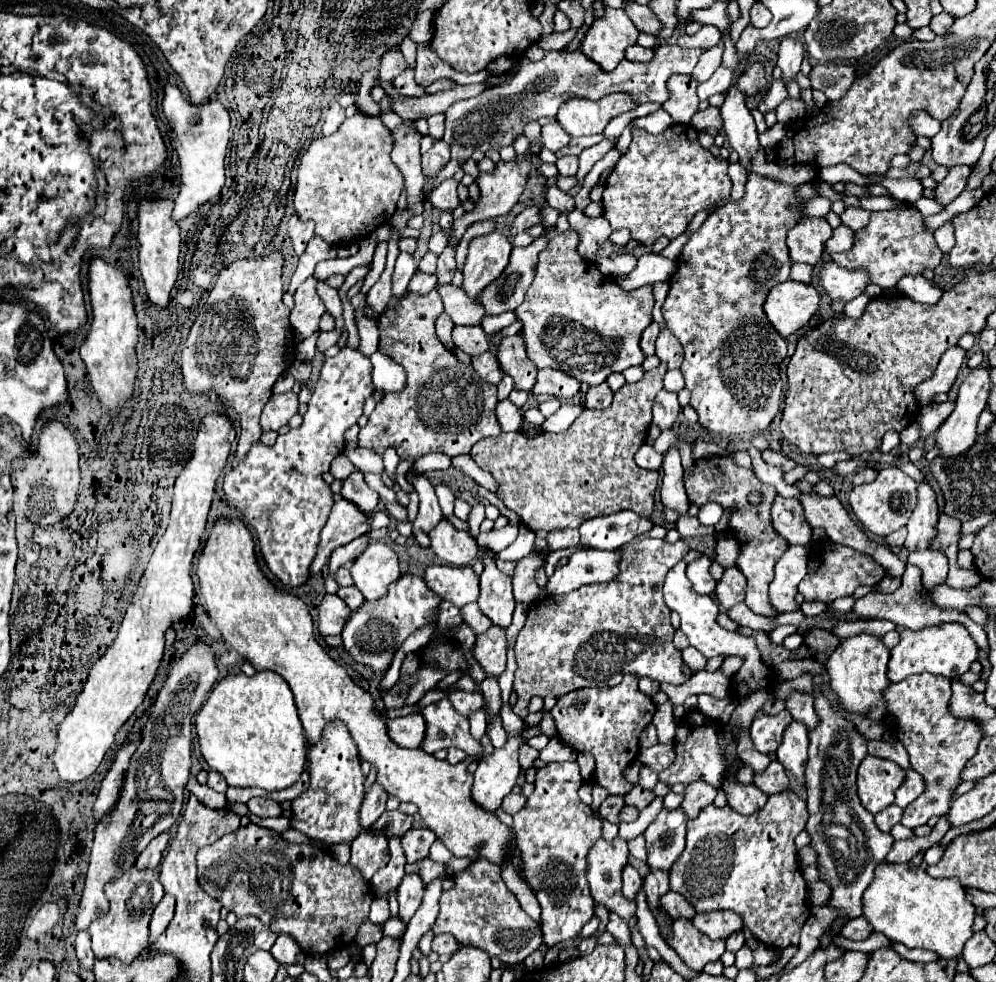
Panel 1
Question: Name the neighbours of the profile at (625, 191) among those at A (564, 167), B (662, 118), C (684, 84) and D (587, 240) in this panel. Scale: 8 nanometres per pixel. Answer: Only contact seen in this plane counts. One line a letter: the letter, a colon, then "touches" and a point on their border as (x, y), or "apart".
A: apart
B: touches (650, 132)
C: touches (681, 123)
D: touches (608, 221)

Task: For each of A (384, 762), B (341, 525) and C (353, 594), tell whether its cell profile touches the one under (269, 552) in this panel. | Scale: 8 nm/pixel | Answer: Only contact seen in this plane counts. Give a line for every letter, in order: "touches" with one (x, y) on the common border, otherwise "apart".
A: touches (241, 520)
B: touches (318, 539)
C: apart

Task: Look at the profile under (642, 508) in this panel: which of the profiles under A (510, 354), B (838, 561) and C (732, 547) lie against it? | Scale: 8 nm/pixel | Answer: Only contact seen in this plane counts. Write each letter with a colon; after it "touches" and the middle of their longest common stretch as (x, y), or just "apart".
A: apart
B: apart
C: apart

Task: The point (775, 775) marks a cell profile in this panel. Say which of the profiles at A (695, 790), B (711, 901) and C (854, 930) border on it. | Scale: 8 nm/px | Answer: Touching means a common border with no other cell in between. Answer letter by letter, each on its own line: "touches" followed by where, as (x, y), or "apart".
A: apart
B: touches (778, 792)
C: apart

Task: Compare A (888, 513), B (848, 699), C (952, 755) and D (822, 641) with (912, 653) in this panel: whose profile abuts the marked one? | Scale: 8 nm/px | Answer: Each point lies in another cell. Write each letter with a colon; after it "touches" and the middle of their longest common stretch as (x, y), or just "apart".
A: apart
B: touches (887, 667)
C: touches (922, 673)
D: apart

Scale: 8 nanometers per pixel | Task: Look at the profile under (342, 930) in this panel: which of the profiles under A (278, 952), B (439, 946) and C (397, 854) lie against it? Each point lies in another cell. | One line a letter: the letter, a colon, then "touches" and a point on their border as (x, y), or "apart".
A: touches (295, 940)
B: apart
C: touches (372, 888)

